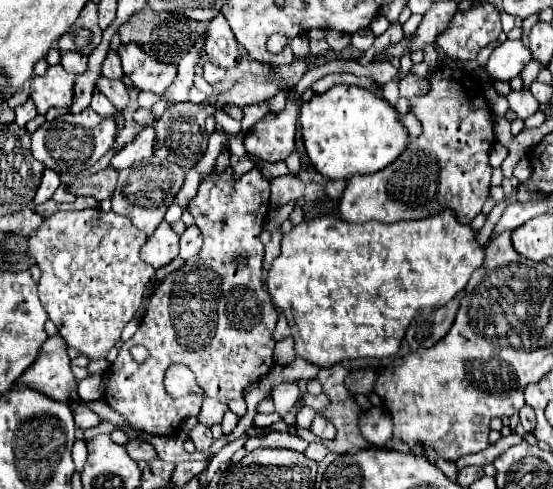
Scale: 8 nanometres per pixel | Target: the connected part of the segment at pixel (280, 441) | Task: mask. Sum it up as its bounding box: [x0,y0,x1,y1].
[244,433,308,453]

